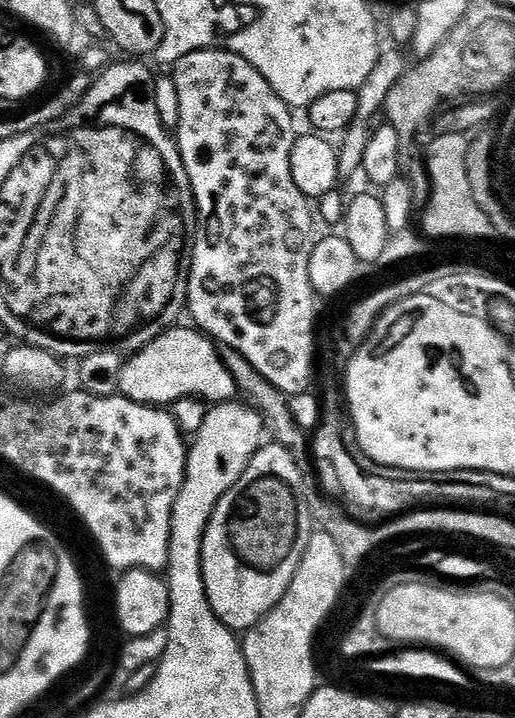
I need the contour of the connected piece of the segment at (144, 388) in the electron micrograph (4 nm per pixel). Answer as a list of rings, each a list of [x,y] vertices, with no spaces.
[[[173,326],[146,347],[131,353],[124,362],[123,395],[139,404],[172,406],[177,400],[199,397],[205,402],[232,402],[237,399],[236,377],[228,369],[221,349],[195,327]]]

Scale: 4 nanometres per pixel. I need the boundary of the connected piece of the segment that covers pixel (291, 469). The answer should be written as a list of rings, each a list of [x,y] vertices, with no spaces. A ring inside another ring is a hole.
[[[265,443],[254,454],[250,466],[246,466],[242,478],[238,478],[236,485],[218,502],[218,506],[208,523],[208,530],[204,535],[204,581],[206,582],[208,601],[214,611],[216,611],[216,616],[219,617],[220,621],[237,633],[244,634],[247,633],[249,628],[253,628],[259,620],[262,620],[266,614],[270,614],[270,610],[274,610],[274,606],[278,606],[278,602],[284,597],[286,590],[294,582],[294,574],[302,562],[302,554],[306,554],[306,546],[310,546],[310,538],[313,531],[314,500],[308,497],[308,480],[304,477],[304,472],[300,469],[299,462],[292,457],[290,449],[283,448],[280,444]]]

